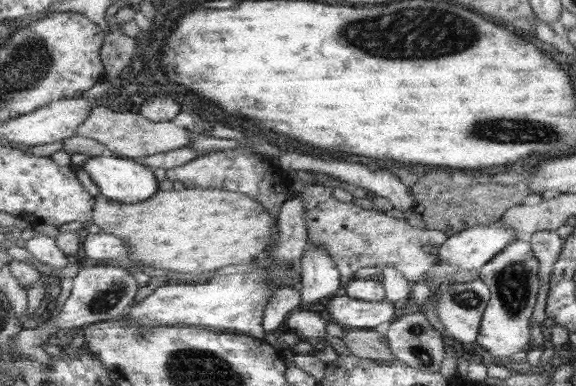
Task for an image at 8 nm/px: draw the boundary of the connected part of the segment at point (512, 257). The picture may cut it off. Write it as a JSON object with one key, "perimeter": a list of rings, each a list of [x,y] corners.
{"perimeter":[[[523,237],[517,238],[480,270],[480,278],[492,289],[492,299],[484,311],[476,344],[495,357],[495,365],[501,365],[501,357],[508,358],[514,353],[529,351],[533,307],[543,283],[538,276],[539,269],[540,261],[535,257],[532,243],[529,237]]]}

